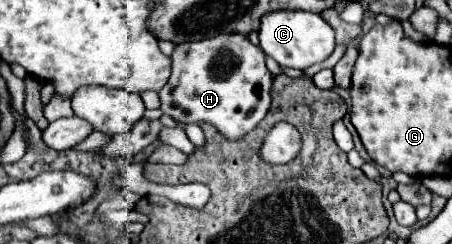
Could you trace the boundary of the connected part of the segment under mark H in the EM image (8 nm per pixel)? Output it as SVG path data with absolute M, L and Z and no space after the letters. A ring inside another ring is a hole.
M218 34L174 48L172 76L160 90L160 108L176 122L210 122L226 138L238 140L266 116L270 88L272 74L264 64L264 52L242 34Z

